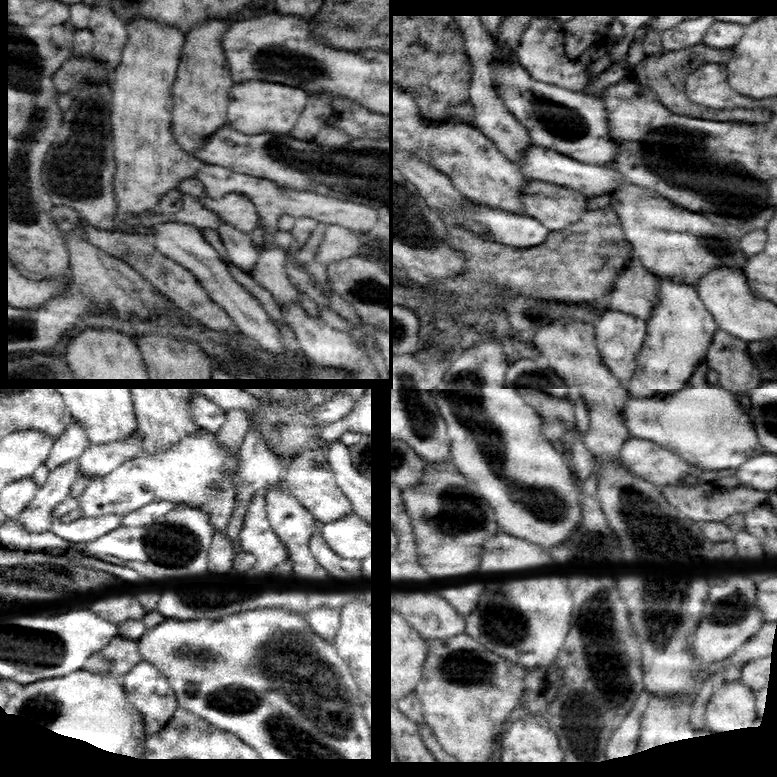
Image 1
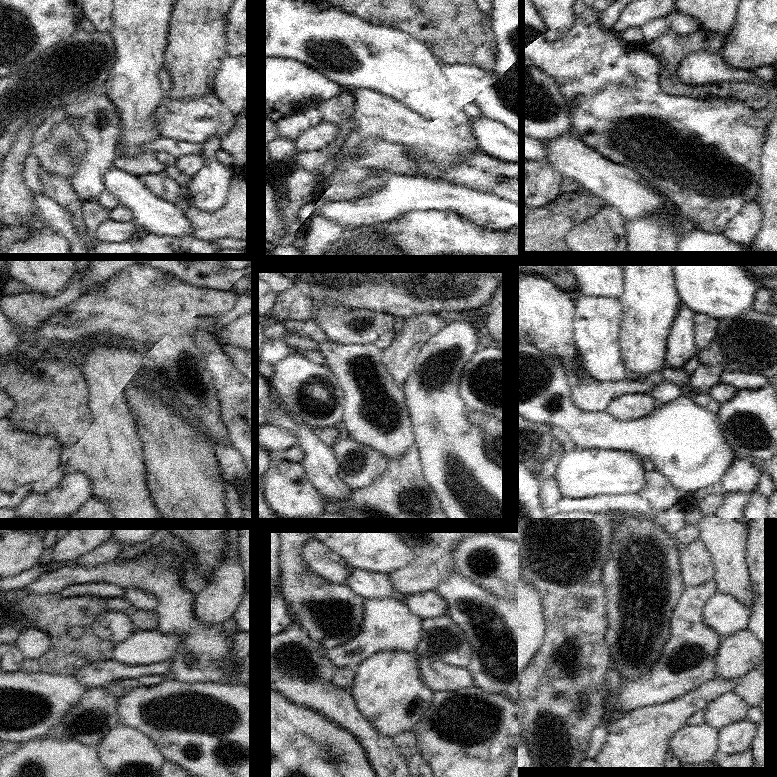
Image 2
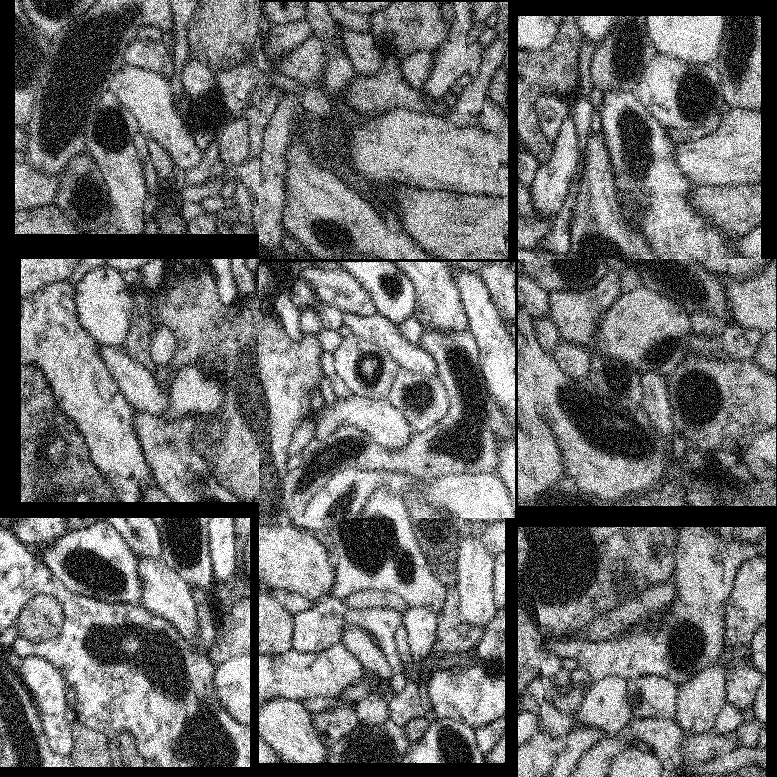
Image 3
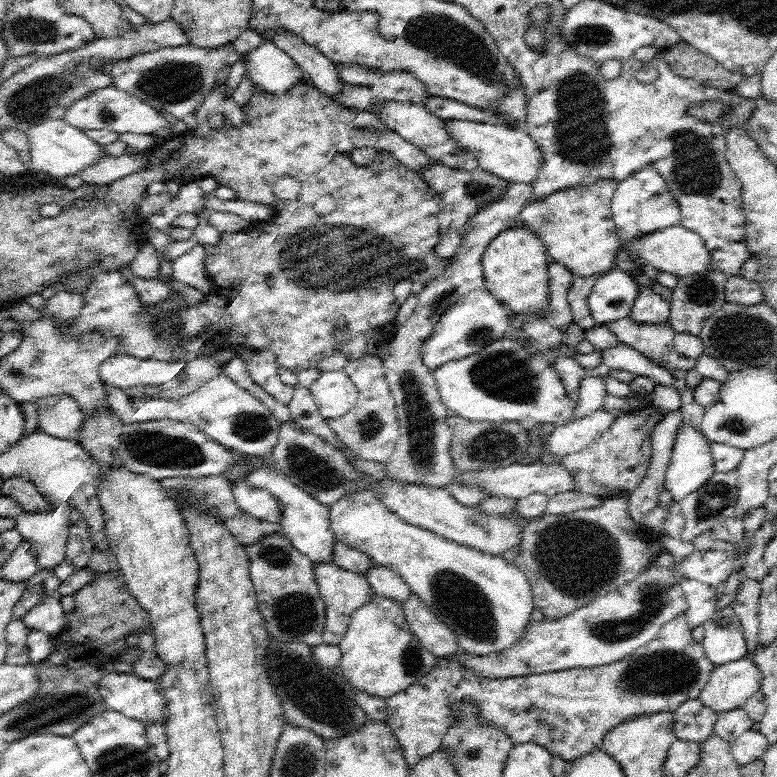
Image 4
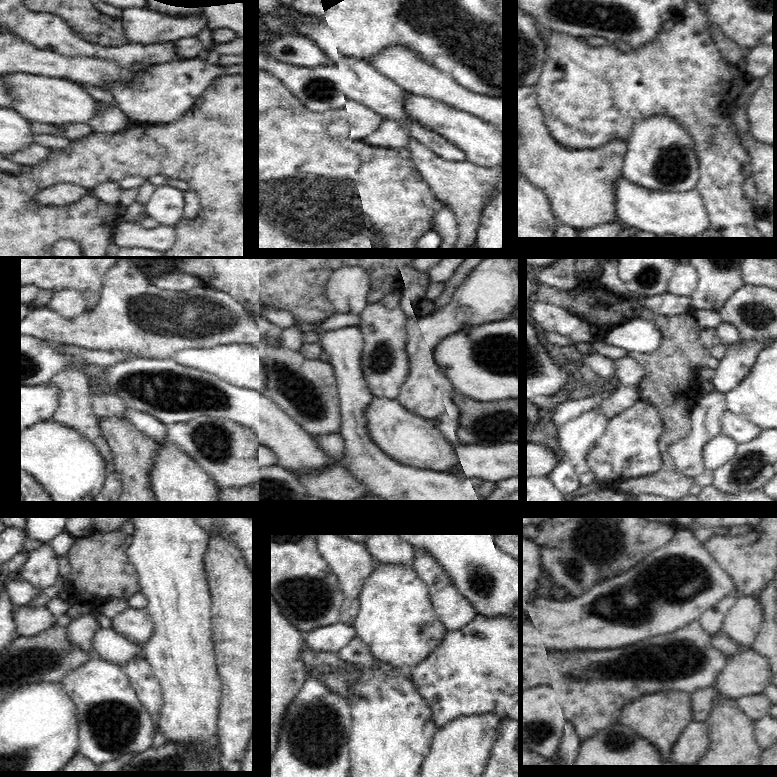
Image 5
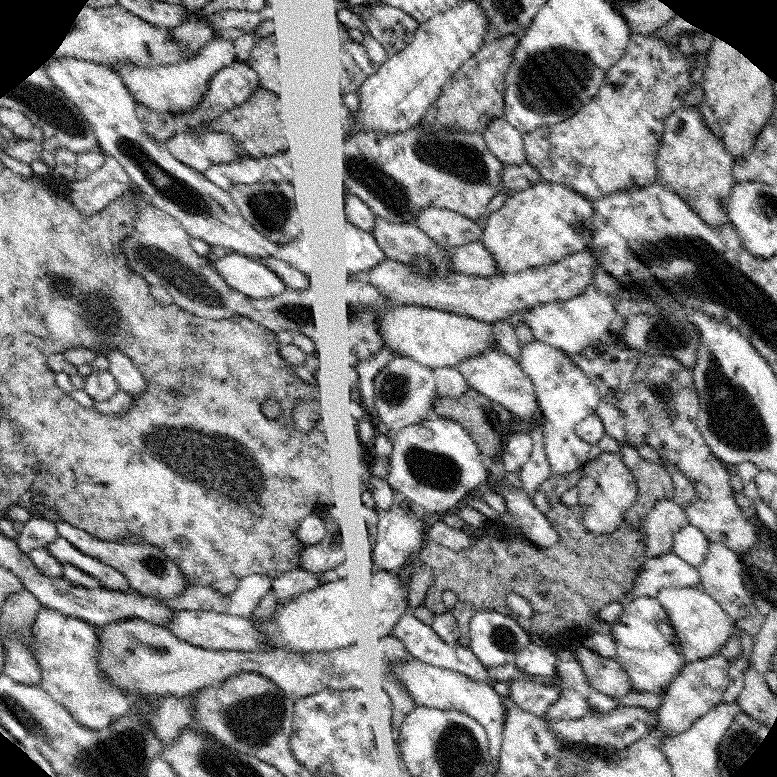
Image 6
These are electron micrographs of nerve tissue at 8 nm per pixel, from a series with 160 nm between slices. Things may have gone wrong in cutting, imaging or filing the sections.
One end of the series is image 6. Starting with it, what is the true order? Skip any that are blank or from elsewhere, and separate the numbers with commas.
6, 5, 4, 3, 2, 1

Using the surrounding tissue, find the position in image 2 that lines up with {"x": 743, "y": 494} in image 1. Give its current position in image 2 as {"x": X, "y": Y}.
{"x": 725, "y": 504}

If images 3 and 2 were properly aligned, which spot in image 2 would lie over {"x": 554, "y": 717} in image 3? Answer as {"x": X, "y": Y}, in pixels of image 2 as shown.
{"x": 720, "y": 518}

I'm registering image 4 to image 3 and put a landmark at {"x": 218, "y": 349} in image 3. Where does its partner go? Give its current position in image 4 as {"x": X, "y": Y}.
{"x": 306, "y": 222}

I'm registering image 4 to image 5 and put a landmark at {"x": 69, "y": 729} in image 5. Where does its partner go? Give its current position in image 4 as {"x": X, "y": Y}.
{"x": 68, "y": 771}

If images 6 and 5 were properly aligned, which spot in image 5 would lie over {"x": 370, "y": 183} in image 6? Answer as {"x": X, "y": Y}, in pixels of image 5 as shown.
{"x": 243, "y": 485}

